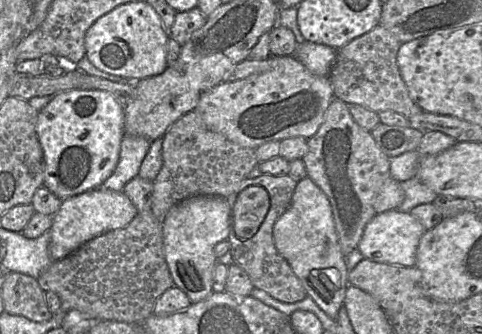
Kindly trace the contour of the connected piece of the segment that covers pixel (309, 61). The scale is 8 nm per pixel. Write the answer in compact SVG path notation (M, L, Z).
M304 40L297 44L294 55L313 74L329 77L337 50Z

